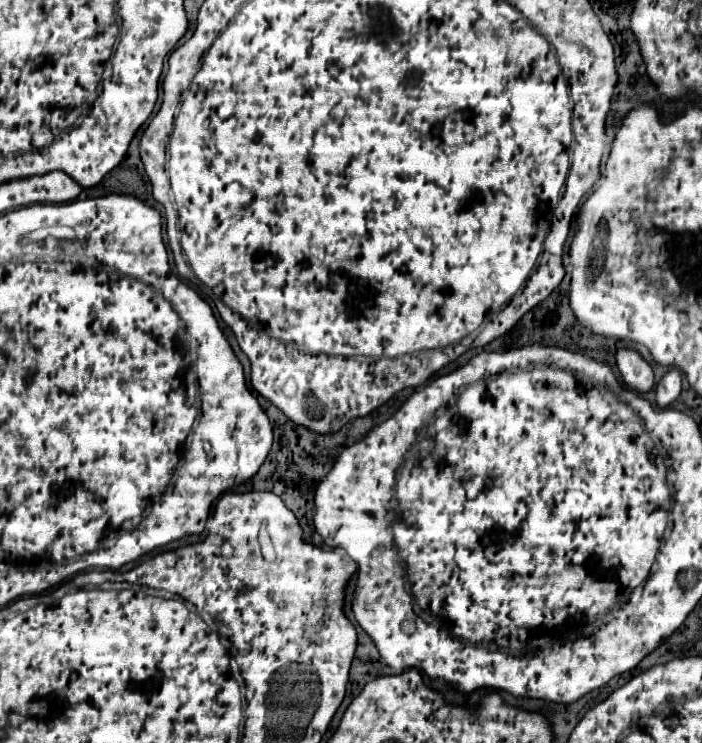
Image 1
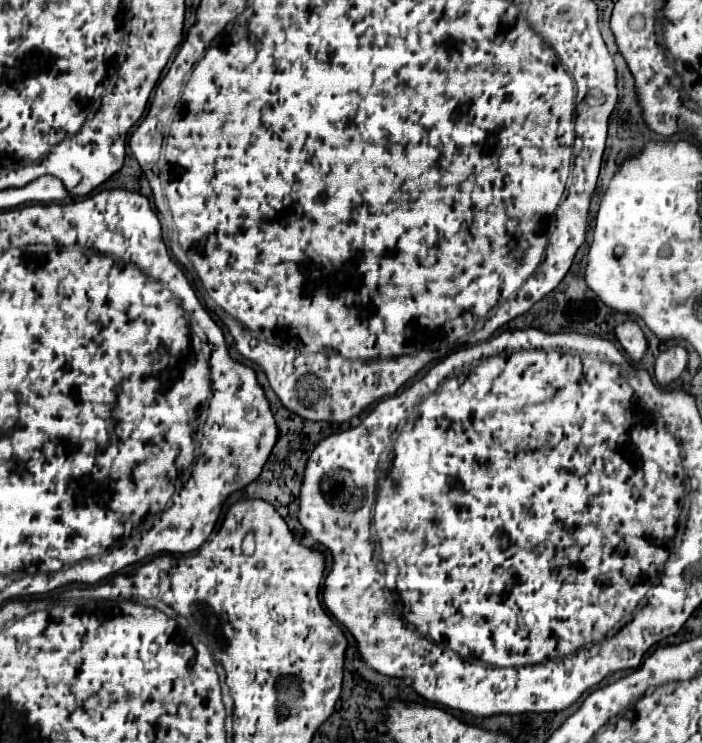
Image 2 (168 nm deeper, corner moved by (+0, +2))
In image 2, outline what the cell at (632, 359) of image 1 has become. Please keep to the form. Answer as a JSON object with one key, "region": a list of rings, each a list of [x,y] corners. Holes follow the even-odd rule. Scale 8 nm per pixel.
{"region":[[[625,322],[615,328],[615,334],[617,334],[621,348],[629,354],[629,358],[633,362],[641,362],[641,358],[647,352],[647,340],[645,340],[641,328],[635,322]]]}

